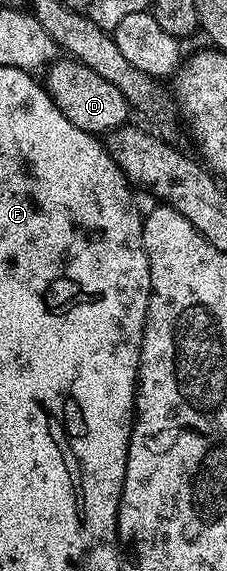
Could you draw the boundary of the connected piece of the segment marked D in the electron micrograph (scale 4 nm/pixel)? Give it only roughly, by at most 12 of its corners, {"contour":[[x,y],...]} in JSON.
{"contour":[[72,58],[44,69],[67,122],[108,134],[130,123],[119,86]]}

